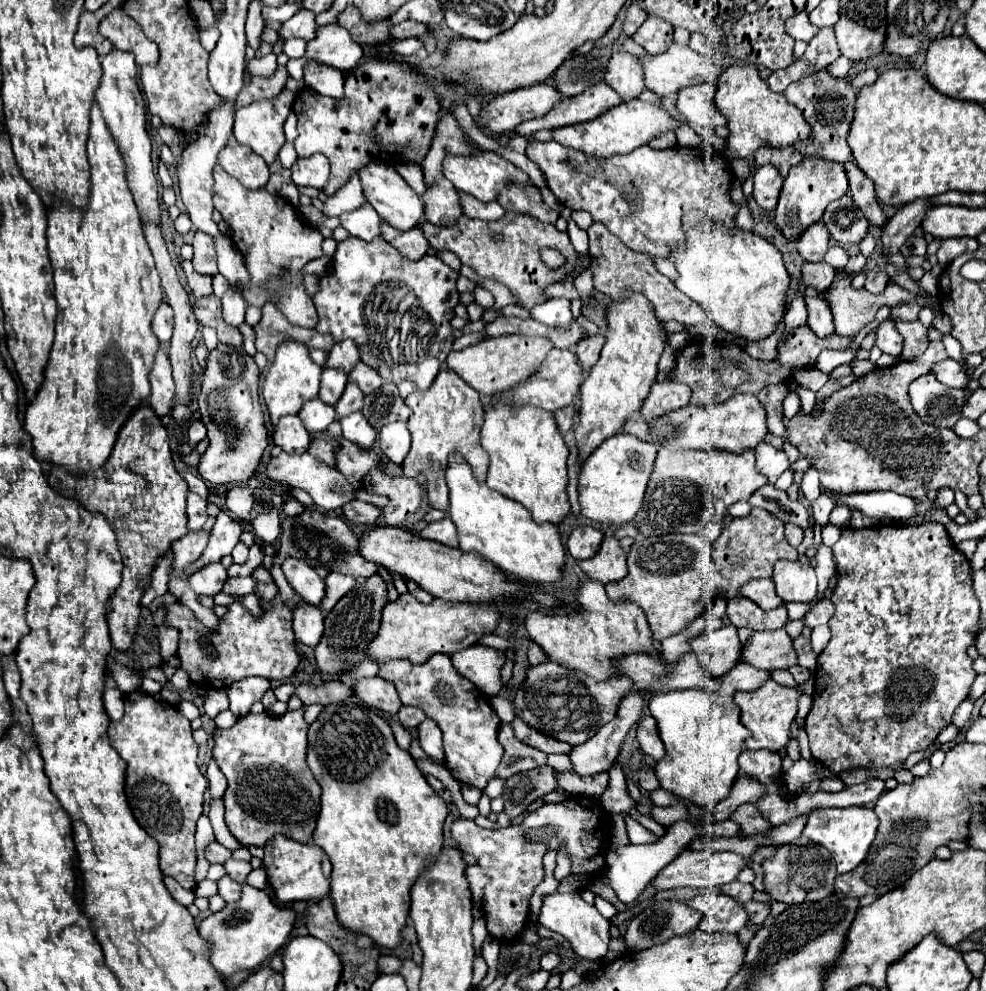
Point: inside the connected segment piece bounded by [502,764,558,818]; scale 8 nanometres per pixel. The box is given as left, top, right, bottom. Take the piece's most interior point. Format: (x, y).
(521, 790)

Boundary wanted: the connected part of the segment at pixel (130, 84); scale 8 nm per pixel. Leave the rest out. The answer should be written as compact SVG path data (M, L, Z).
M112 50L110 54L104 56L102 60L102 80L96 90L96 102L102 110L102 116L106 120L106 126L110 128L124 160L126 160L126 176L130 180L130 190L134 194L136 206L140 210L140 216L144 220L160 224L160 204L156 196L156 178L154 178L154 168L150 160L150 138L146 134L146 105L143 94L138 88L136 74L138 66L134 60L132 52L118 52Z

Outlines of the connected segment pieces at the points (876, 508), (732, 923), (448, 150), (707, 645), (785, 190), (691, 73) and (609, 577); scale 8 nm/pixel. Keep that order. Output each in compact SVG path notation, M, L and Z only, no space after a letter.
M866 492L866 494L848 494L840 498L848 508L860 510L862 514L878 520L884 518L910 520L916 516L918 510L918 500L896 492Z
M700 894L696 898L686 900L686 904L702 912L700 928L706 932L736 934L748 920L742 904L724 894L710 894L710 898L706 894Z
M442 112L432 138L432 146L422 162L422 174L426 186L432 186L434 180L442 178L442 162L446 156L472 156L478 150L478 144L464 132L454 112Z
M732 624L722 626L710 634L700 634L690 640L692 652L698 656L700 666L710 676L724 676L730 672L742 656L742 642Z
M804 158L798 166L790 168L784 180L780 200L774 210L774 222L790 242L796 242L798 236L802 236L806 228L810 228L810 224L822 220L822 212L826 210L826 206L832 200L842 198L846 190L848 190L848 176L842 164L824 158Z
M672 42L666 52L656 54L656 56L644 56L640 60L642 60L642 66L644 66L646 88L656 92L658 96L672 96L686 86L694 86L694 84L702 84L702 82L716 82L720 72L724 72L726 66L728 66L728 64L714 66L714 62L708 56L698 54L690 46L682 46L682 44L676 44L676 42Z
M604 536L600 550L592 558L580 560L578 564L588 578L600 580L602 584L618 582L628 574L626 552L622 550L622 546L614 536Z

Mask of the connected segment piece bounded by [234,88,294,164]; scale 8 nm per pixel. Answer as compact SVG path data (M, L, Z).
M282 90L282 94L278 94L276 98L272 100L258 100L250 106L244 106L236 112L236 118L234 118L234 136L240 144L244 146L250 146L256 154L260 154L268 164L272 164L282 148L282 144L286 142L286 136L284 136L284 130L282 130L282 124L284 120L288 118L290 110L292 110L292 100L294 100L294 92L292 90Z

